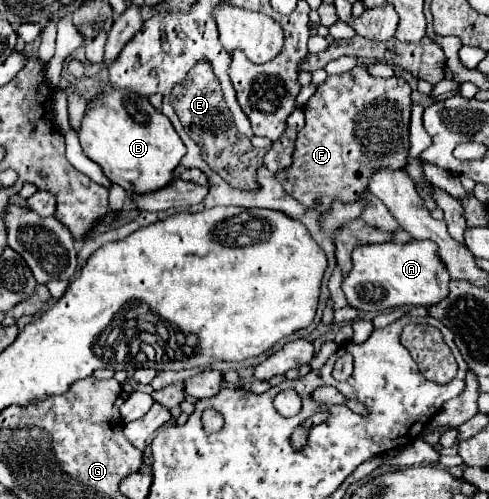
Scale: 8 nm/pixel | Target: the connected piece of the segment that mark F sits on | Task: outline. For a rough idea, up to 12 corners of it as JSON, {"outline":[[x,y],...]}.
{"outline":[[366,65],[304,107],[286,193],[324,213],[408,159],[410,87]]}

